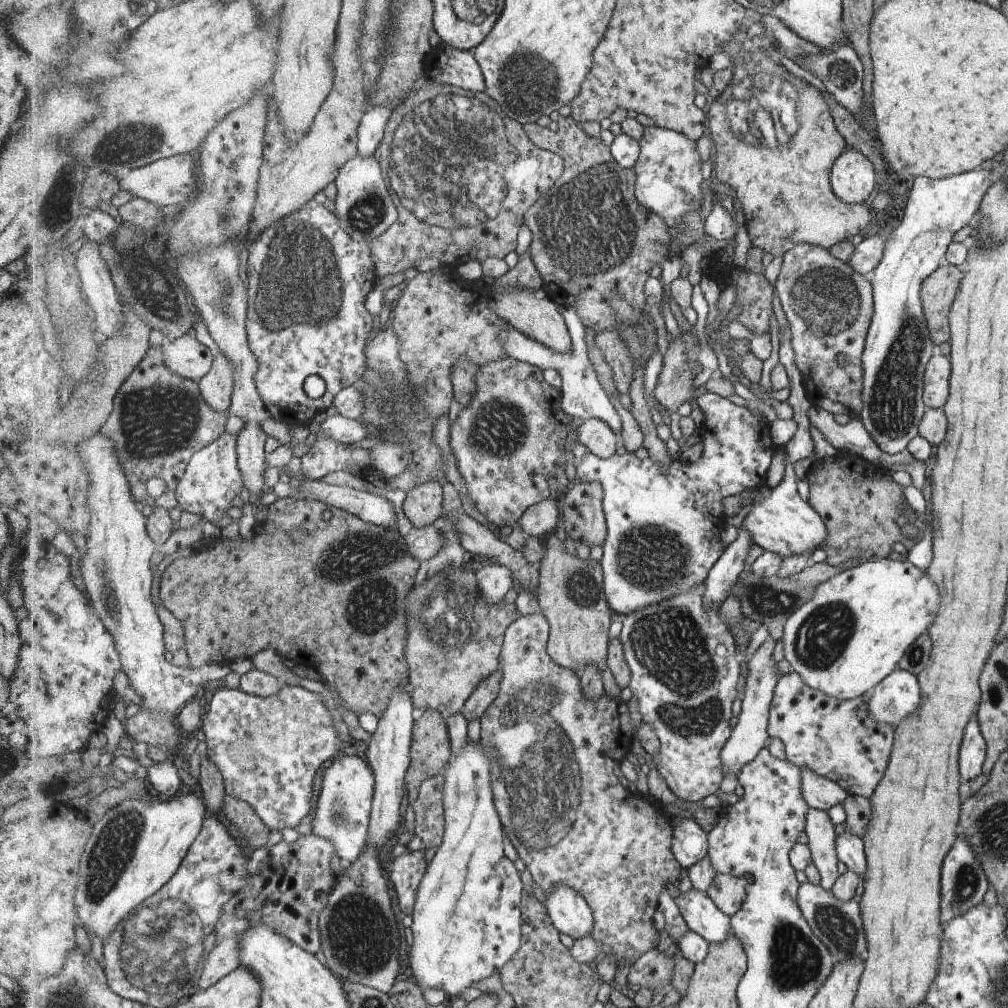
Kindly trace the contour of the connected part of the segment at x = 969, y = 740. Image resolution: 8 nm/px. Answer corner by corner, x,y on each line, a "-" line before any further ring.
975,714
964,728
963,742
959,750
960,780
969,782
982,773
983,758
985,756
985,742
979,733

